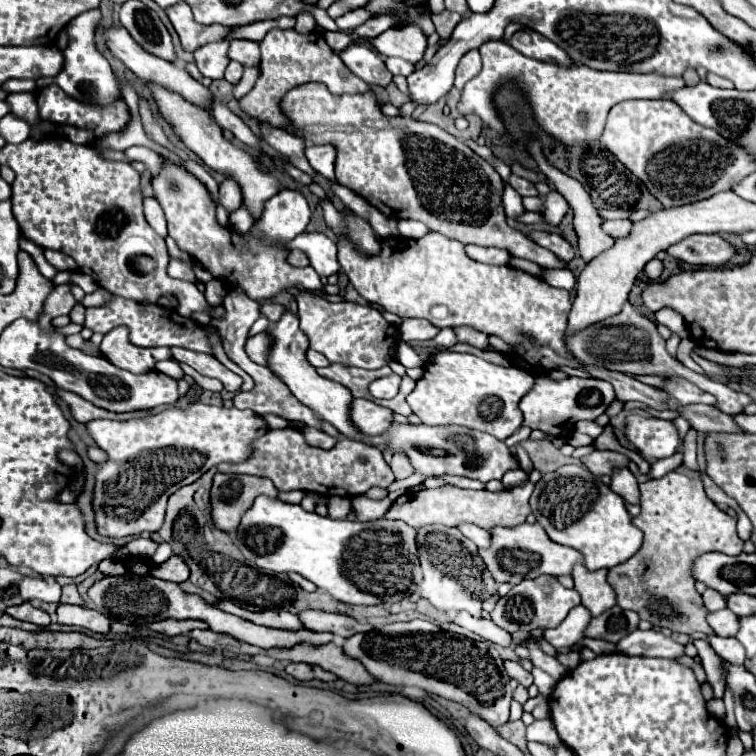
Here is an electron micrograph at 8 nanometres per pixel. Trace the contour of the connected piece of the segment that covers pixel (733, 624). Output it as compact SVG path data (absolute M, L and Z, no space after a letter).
M729 608L711 612L707 616L707 622L715 630L717 636L735 636L739 632L739 616L733 614Z

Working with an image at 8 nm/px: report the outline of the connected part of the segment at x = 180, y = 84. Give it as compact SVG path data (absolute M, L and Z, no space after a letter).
M123 26L107 30L107 32L105 32L105 40L107 40L109 50L111 50L135 76L139 76L141 80L145 80L145 82L149 82L149 84L155 84L155 86L161 86L161 88L165 88L165 90L177 92L177 94L183 96L187 102L191 102L191 104L195 104L195 106L199 106L199 108L203 108L203 110L211 110L211 106L215 104L215 96L213 96L213 92L211 92L207 86L203 86L201 82L193 80L183 66L179 66L179 64L175 64L175 62L169 62L169 60L163 60L163 58L159 58L159 56L153 56L151 52L143 52L143 48L129 36L129 32L127 32Z

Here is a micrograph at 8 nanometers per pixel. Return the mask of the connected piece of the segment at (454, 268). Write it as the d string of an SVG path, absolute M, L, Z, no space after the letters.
M427 232L423 238L381 238L381 252L375 256L365 254L351 238L349 234L337 236L337 258L341 264L341 270L347 274L349 282L355 286L355 290L367 300L381 304L387 312L393 312L401 318L425 318L433 326L471 326L479 332L499 336L509 346L521 346L521 348L533 348L533 346L549 346L559 356L569 358L567 344L563 342L569 310L571 310L571 296L563 288L553 288L543 278L531 276L523 270L511 268L511 266L489 266L471 260L465 254L465 246L457 240L445 238L439 232Z

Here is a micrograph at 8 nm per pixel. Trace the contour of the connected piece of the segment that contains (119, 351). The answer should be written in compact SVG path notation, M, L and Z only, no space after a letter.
M119 326L109 330L101 342L101 354L115 366L133 374L143 374L155 368L161 360L172 357L168 347L141 348L129 342L129 330Z

